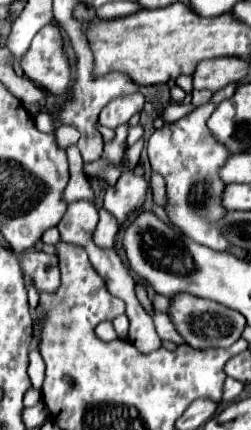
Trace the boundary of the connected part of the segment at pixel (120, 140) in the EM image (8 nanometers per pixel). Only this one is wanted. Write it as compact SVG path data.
M122 124L122 126L118 126L114 132L116 132L116 136L114 136L114 140L112 140L110 144L104 146L104 154L102 154L102 158L110 160L110 162L114 162L114 164L120 164L120 162L122 162L124 148L126 148L126 134L128 134L128 126Z

